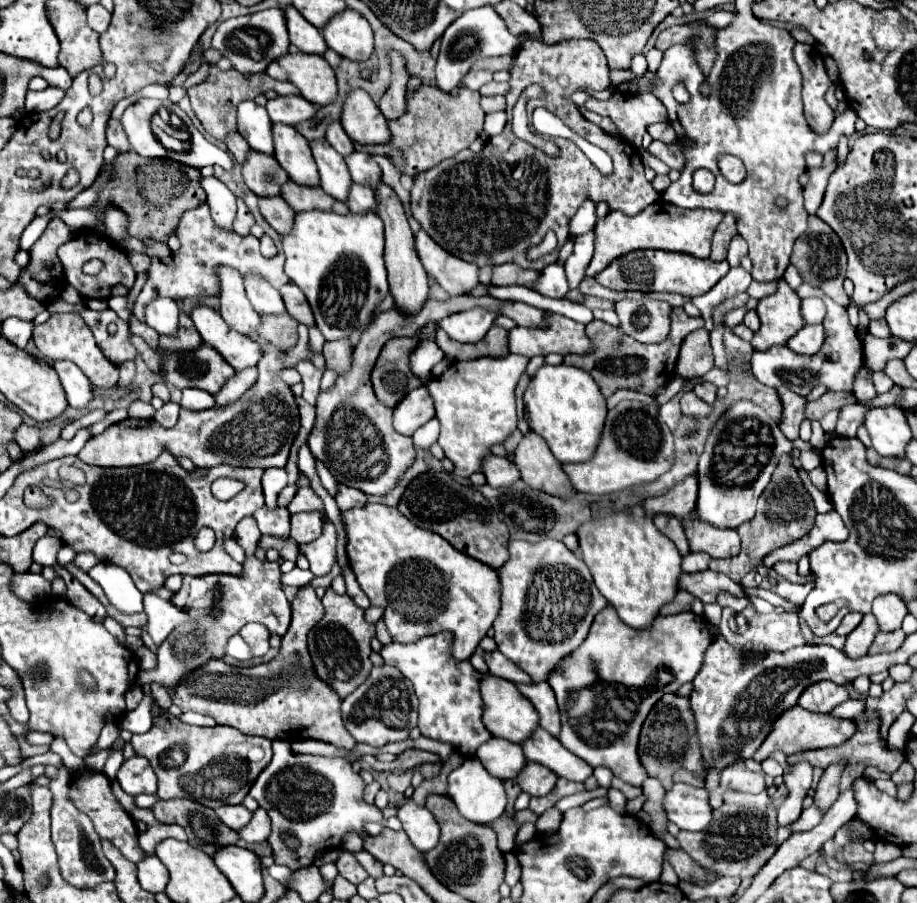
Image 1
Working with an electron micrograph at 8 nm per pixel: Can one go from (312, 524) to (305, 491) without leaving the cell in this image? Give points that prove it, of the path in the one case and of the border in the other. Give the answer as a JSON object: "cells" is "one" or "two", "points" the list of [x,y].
{"cells":"two","points":[[291,515],[302,512],[323,510]]}

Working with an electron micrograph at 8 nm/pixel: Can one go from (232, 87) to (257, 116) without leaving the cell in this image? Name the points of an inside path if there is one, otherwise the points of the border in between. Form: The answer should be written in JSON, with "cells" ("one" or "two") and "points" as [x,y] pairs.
{"cells":"two","points":[[237,131],[236,113],[238,104],[246,100],[254,101]]}

